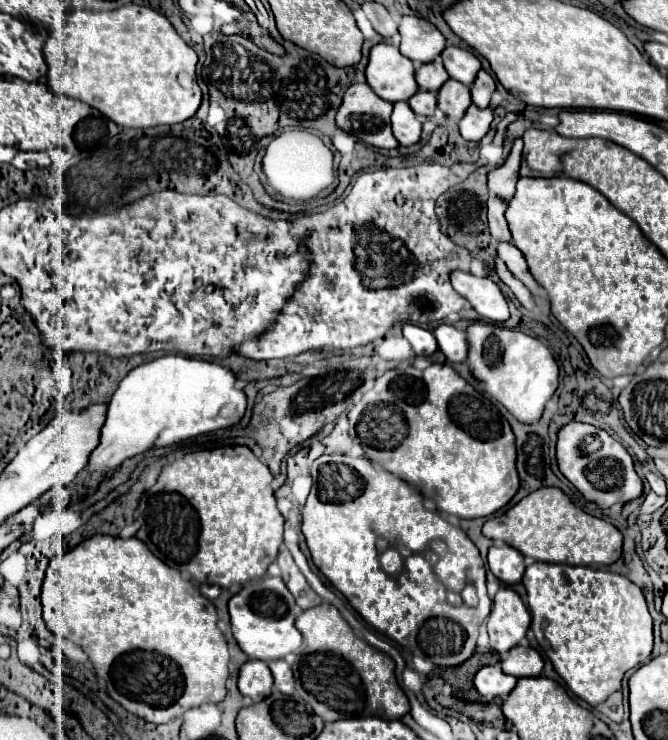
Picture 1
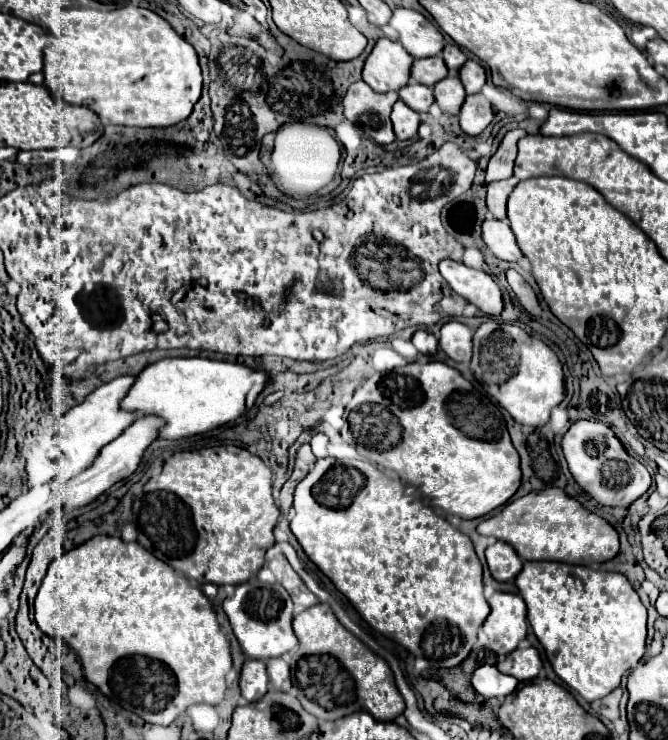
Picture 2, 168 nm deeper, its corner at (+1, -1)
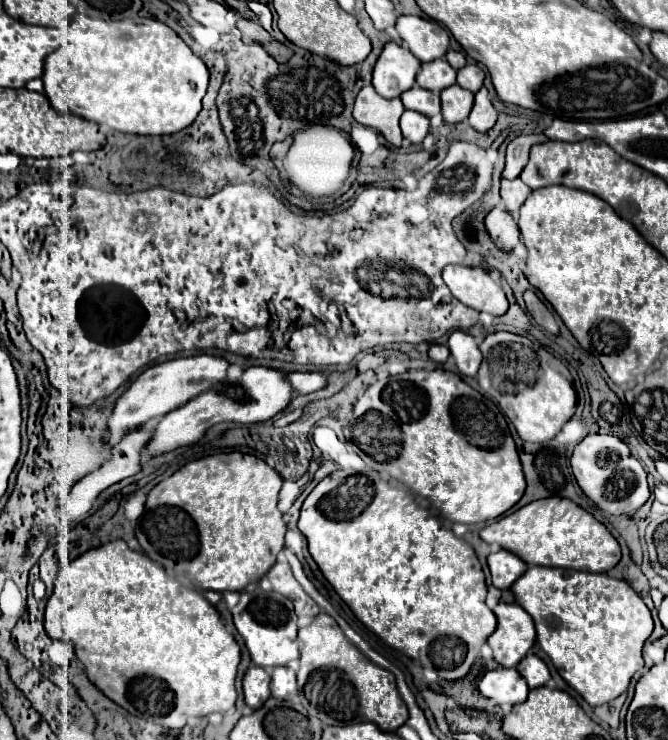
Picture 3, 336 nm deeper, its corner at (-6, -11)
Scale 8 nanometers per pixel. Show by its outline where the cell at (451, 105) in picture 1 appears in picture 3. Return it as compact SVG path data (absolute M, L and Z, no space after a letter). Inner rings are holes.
M453 85L441 91L441 113L447 123L461 123L467 119L473 107L473 93Z

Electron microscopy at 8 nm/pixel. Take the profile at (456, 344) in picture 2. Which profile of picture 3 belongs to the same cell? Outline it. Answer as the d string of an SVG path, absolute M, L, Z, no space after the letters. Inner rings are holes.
M453 331L449 335L449 343L447 343L455 365L459 369L461 375L469 375L475 377L477 369L481 365L481 351L479 345L475 341L473 335L469 335L467 331Z

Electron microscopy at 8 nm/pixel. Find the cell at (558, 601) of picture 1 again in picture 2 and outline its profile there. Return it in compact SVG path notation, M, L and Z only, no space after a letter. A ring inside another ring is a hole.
M526 561L514 583L526 601L528 621L534 635L546 649L556 675L576 689L588 703L614 691L620 685L622 675L642 659L646 647L646 607L622 573L602 569L596 571L590 567L556 561Z

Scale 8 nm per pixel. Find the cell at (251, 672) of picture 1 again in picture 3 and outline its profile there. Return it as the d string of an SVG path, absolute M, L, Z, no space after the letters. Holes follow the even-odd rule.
M251 665L243 677L243 693L245 693L245 703L251 709L259 709L271 695L269 691L271 675L263 667Z

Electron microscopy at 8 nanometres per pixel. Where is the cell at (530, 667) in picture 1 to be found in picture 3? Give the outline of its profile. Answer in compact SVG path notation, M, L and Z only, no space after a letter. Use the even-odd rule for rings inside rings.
M527 655L519 665L517 671L521 673L521 677L527 681L529 689L537 689L543 687L549 681L549 669L547 665L537 657L537 655Z

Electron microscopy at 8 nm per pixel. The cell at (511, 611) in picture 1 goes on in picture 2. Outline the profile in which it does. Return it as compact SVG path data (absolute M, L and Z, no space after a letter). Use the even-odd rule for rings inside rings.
M494 593L488 605L492 611L482 627L488 637L488 649L496 655L506 655L526 637L526 603L516 593Z

